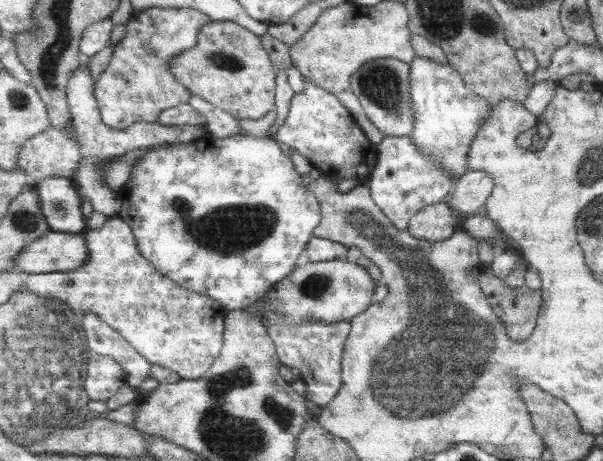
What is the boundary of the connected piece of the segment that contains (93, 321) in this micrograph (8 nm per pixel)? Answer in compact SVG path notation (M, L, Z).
M84 312L81 320L84 338L91 356L110 356L129 372L127 383L135 387L149 378L151 364L123 338L119 331L92 312Z

